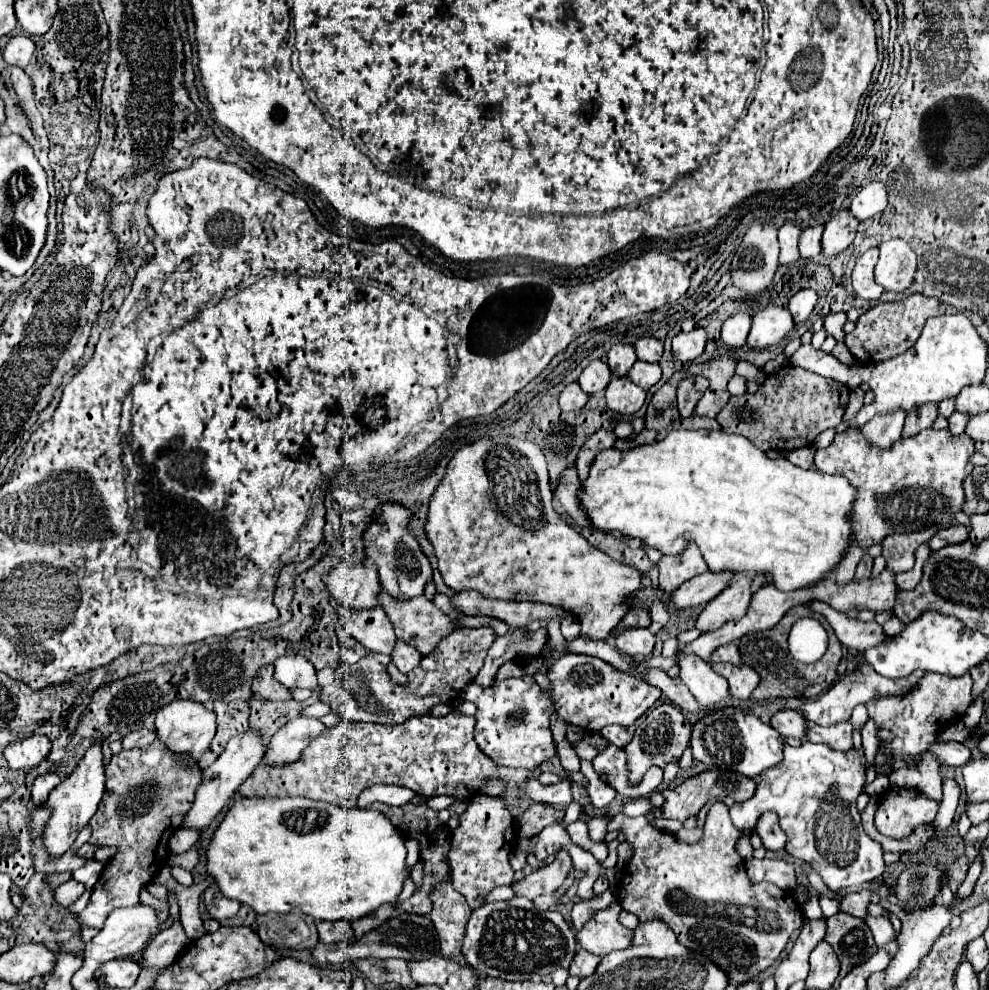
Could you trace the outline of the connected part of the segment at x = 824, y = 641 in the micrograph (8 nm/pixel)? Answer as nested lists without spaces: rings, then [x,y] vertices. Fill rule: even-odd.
[[[800,618],[790,632],[788,638],[788,648],[790,654],[804,662],[812,664],[818,662],[825,654],[828,646],[828,635],[824,626],[816,622],[814,618]]]

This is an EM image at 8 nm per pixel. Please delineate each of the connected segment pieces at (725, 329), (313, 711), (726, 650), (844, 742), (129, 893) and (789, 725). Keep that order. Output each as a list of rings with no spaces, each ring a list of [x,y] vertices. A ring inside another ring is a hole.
[[[744,312],[726,318],[726,322],[722,326],[722,342],[728,348],[742,348],[746,344],[746,338],[748,338],[750,320],[752,318],[748,314],[744,314]]]
[[[318,700],[318,702],[314,702],[312,706],[304,708],[304,710],[300,712],[300,716],[314,716],[314,718],[320,718],[320,716],[324,716],[324,714],[328,714],[328,712],[330,712],[330,708]]]
[[[728,644],[728,646],[720,646],[718,650],[714,650],[714,654],[712,654],[712,662],[730,662],[730,664],[740,664],[738,644]]]
[[[850,721],[838,726],[810,726],[808,740],[832,746],[832,750],[847,751],[853,747],[853,727]]]
[[[158,740],[144,748],[144,750],[122,750],[116,754],[110,764],[106,766],[106,792],[104,798],[96,810],[96,814],[90,818],[90,828],[92,828],[92,844],[98,846],[118,846],[118,854],[105,865],[94,890],[90,896],[88,906],[78,914],[80,924],[88,928],[102,928],[104,920],[108,914],[118,908],[118,906],[136,906],[138,904],[138,892],[152,882],[159,873],[160,868],[166,864],[168,858],[168,836],[176,828],[180,828],[184,814],[192,808],[194,802],[194,792],[200,784],[200,768],[188,768],[184,758],[178,758],[172,754],[164,744]],[[152,788],[152,796],[146,794],[146,790]]]
[[[780,710],[772,716],[772,726],[784,736],[784,738],[796,738],[802,740],[806,734],[808,722],[804,722],[804,716],[798,710]]]

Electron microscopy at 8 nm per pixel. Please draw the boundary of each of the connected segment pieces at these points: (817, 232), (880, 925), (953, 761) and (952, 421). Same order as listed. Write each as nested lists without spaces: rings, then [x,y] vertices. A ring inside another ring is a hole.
[[[812,226],[806,228],[800,234],[800,258],[812,260],[820,254],[820,236],[822,236],[822,226]]]
[[[866,916],[864,920],[868,922],[868,926],[870,926],[870,930],[872,930],[874,940],[876,940],[878,946],[884,946],[884,944],[892,942],[892,938],[896,936],[896,932],[894,932],[894,928],[892,928],[892,924],[890,924],[888,918],[882,918],[882,916],[880,918],[878,916]]]
[[[944,742],[944,744],[934,744],[930,748],[938,756],[938,760],[948,766],[964,766],[968,760],[972,760],[972,750],[966,744],[960,742]]]
[[[954,412],[950,418],[948,418],[948,430],[952,436],[960,436],[964,432],[964,426],[968,422],[968,414],[960,414],[960,412]]]

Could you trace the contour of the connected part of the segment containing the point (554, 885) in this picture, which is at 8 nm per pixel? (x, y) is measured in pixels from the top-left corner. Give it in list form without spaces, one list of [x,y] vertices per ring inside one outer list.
[[[562,848],[562,850],[556,852],[556,858],[554,858],[552,864],[548,864],[544,868],[538,868],[532,874],[528,874],[526,878],[514,882],[516,894],[524,896],[528,900],[534,900],[540,894],[556,892],[562,886],[562,882],[566,880],[570,870],[572,870],[570,854],[568,854],[568,850]]]

